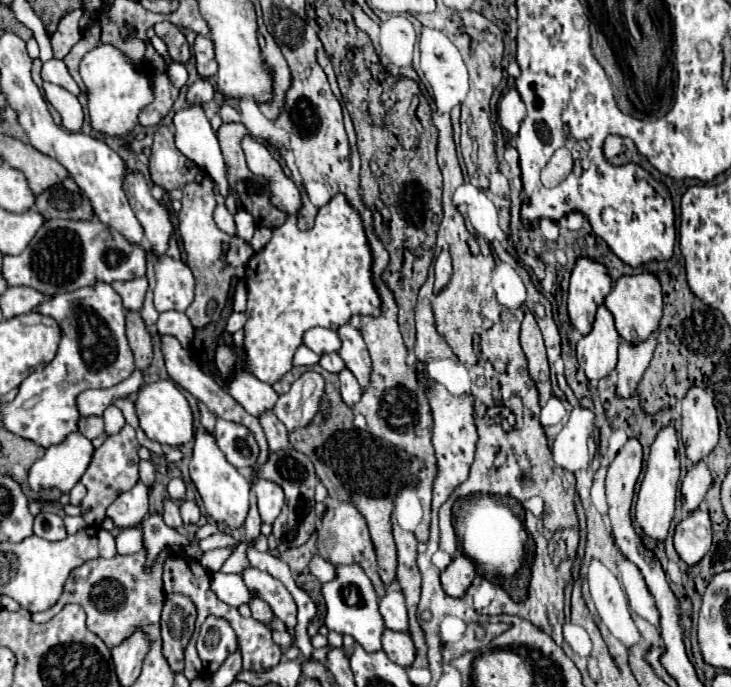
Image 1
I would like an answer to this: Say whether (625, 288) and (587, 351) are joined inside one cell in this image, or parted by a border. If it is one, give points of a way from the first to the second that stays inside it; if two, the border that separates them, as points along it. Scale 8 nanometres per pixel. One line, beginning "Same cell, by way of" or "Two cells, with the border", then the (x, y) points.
Two cells, with the border (604, 304), (606, 306), (606, 309), (608, 309), (608, 311), (612, 314), (614, 325), (616, 326), (617, 336), (620, 336), (621, 341)

